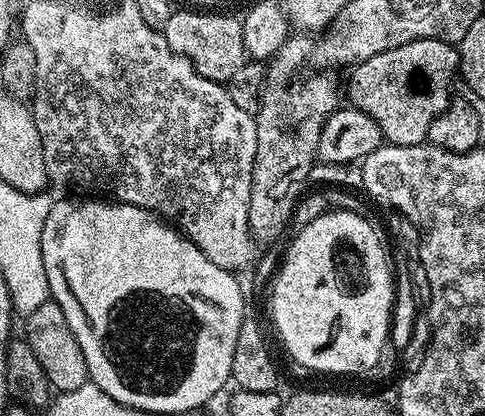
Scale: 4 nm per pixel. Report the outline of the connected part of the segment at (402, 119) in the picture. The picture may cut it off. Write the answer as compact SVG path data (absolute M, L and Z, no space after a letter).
M437 37L415 39L411 43L403 43L403 47L391 47L382 53L371 55L371 59L356 62L351 72L348 104L371 115L371 119L379 123L382 138L390 145L422 144L428 138L433 120L449 106L453 80L456 82L459 77L456 48L450 42L441 41Z

